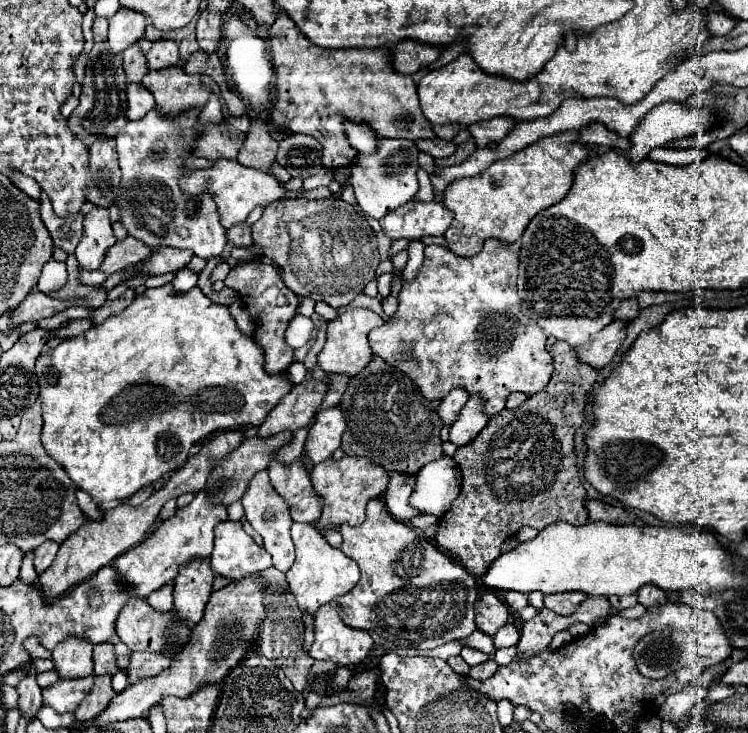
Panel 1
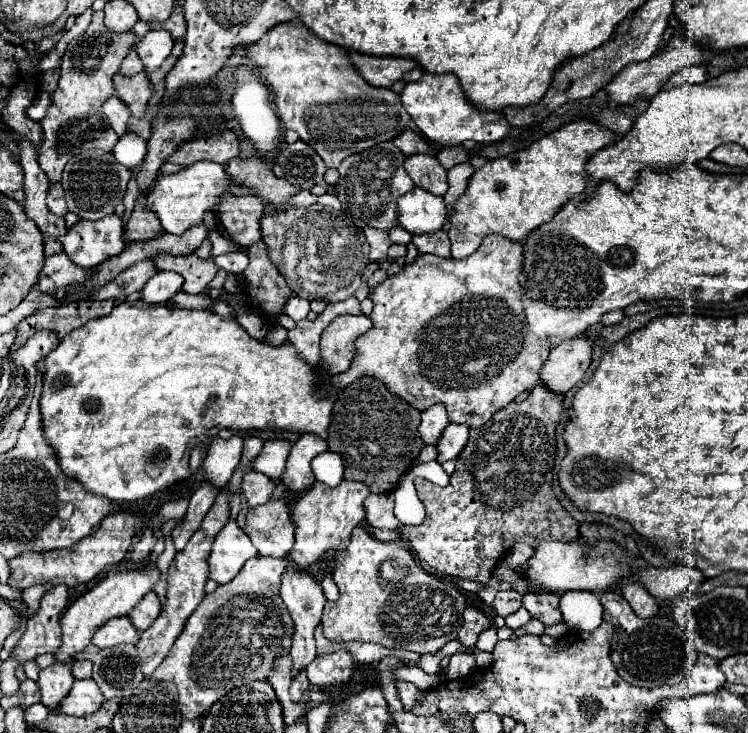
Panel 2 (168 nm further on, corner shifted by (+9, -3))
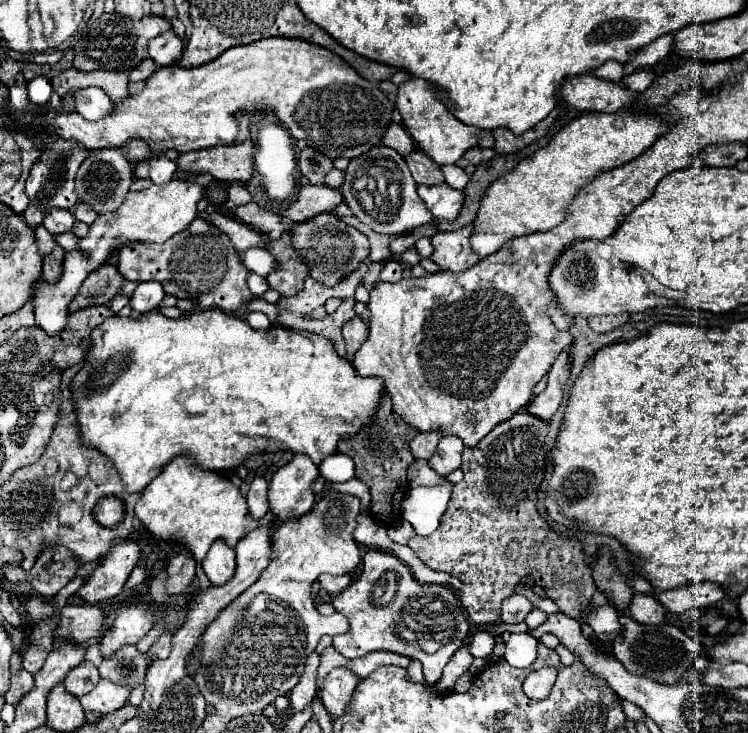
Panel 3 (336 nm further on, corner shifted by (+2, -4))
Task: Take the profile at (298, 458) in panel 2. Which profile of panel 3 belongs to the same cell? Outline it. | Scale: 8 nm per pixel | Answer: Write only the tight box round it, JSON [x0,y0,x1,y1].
[269,455,319,519]

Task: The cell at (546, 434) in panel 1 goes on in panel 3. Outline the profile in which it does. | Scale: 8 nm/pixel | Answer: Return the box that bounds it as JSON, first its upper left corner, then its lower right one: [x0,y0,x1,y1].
[407,409,597,625]

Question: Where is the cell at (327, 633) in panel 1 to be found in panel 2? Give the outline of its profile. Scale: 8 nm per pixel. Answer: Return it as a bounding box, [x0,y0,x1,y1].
[306,650,352,688]

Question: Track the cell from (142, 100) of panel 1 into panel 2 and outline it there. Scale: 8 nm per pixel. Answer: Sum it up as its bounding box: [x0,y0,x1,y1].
[102,96,130,136]

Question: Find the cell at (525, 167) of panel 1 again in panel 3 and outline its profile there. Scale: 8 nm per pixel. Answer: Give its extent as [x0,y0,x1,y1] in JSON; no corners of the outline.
[469,109,667,257]

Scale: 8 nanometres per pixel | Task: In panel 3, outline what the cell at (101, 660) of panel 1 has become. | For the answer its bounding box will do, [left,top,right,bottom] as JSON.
[63,661,99,697]

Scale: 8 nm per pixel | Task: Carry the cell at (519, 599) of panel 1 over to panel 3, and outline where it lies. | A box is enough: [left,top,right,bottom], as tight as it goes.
[501,595,533,623]

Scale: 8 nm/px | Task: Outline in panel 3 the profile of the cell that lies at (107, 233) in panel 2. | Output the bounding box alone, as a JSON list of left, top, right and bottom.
[55,233,79,251]

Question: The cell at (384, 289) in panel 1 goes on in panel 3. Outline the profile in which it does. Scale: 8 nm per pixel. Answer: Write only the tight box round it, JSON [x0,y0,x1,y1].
[379,259,403,281]

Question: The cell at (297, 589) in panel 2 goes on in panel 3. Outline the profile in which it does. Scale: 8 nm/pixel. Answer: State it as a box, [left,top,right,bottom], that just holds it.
[291,651,319,711]

